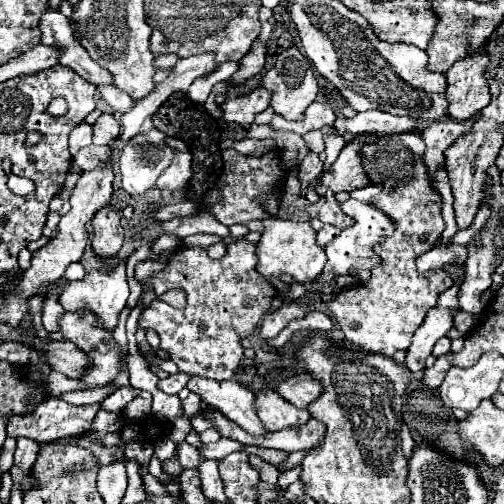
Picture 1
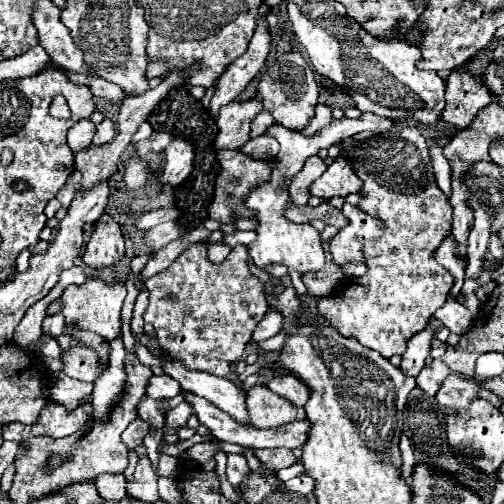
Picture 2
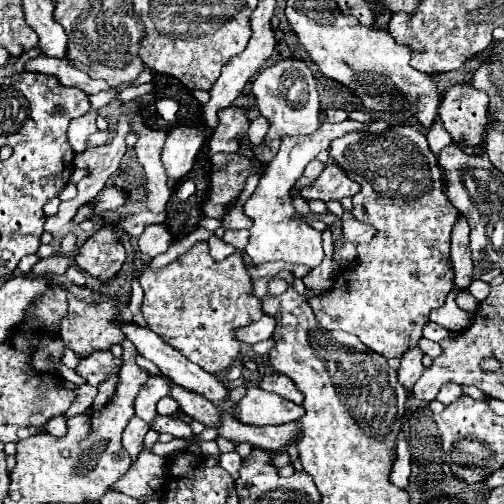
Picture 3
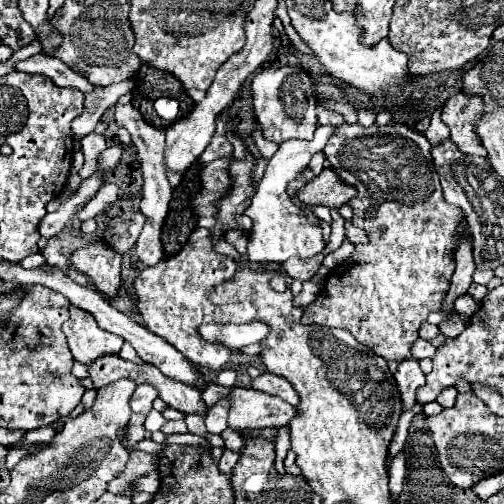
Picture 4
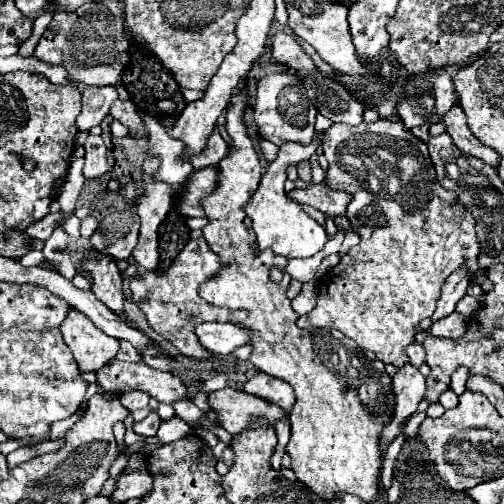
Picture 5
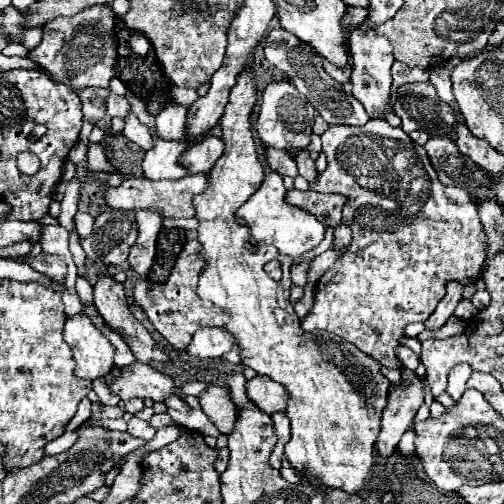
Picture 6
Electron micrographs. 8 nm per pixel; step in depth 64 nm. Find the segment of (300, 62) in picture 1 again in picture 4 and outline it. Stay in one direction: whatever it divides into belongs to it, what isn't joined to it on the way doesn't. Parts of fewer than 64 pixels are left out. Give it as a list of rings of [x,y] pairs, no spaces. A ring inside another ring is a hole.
[[[272,68],[256,74],[252,82],[254,116],[262,126],[266,140],[282,144],[290,138],[312,140],[316,130],[316,98],[312,96],[312,82],[302,68]]]

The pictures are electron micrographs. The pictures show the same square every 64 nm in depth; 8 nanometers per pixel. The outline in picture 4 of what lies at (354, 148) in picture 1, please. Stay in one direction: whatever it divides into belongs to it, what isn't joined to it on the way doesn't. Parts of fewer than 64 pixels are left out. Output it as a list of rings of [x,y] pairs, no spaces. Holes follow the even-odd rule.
[[[330,168],[322,170],[318,178],[308,182],[302,190],[296,192],[296,196],[308,204],[308,206],[326,206],[326,208],[342,208],[350,202],[352,194],[356,194],[354,188],[348,188],[346,184],[340,184],[336,180],[336,172],[330,172]]]

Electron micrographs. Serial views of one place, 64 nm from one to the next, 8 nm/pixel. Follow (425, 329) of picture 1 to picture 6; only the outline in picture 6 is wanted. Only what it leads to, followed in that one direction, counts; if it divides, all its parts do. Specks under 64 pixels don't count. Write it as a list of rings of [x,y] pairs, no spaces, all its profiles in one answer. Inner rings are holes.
[[[402,370],[402,376],[404,380],[410,380],[410,388],[398,386],[388,394],[388,402],[382,412],[382,430],[374,442],[380,458],[390,458],[396,452],[402,434],[410,428],[420,404],[424,402],[420,378],[410,370]]]

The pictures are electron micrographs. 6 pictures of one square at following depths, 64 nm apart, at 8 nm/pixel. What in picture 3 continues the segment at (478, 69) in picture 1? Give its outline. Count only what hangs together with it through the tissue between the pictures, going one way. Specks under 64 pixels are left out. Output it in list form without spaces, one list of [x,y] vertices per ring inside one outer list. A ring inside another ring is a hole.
[[[458,84],[454,88],[450,88],[440,104],[440,118],[444,122],[444,128],[450,132],[452,140],[464,148],[476,148],[482,144],[484,140],[484,126],[488,124],[488,94],[474,90],[470,84]]]

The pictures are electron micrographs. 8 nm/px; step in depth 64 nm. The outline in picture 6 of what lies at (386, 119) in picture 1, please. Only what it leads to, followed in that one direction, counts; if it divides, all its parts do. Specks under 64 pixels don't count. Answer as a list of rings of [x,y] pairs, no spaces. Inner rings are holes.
[[[268,172],[262,186],[256,190],[256,194],[252,194],[252,198],[248,202],[244,202],[240,206],[236,216],[250,228],[250,234],[256,240],[274,244],[278,248],[278,252],[298,258],[322,242],[324,226],[312,214],[286,204],[284,196],[286,196],[286,188],[282,184],[282,176],[276,172]]]

